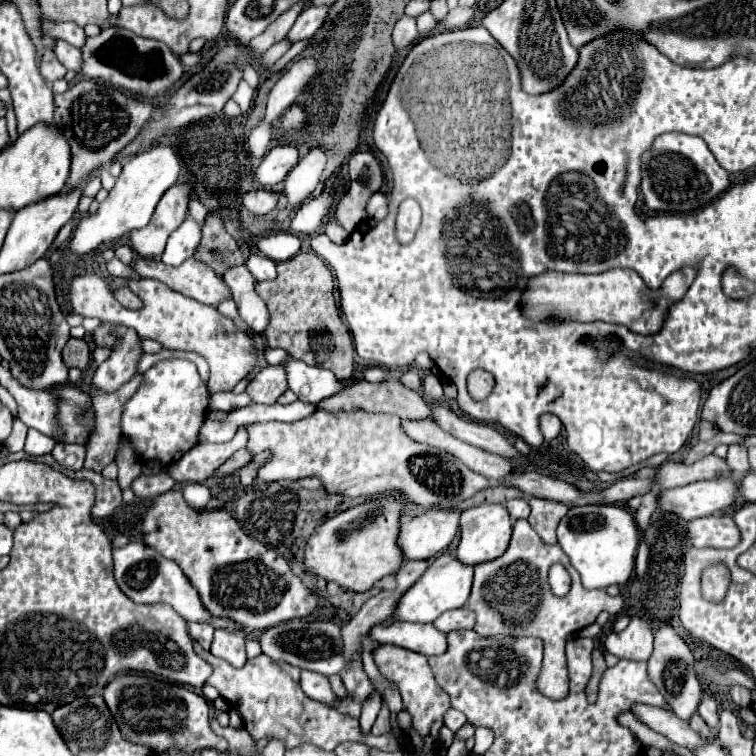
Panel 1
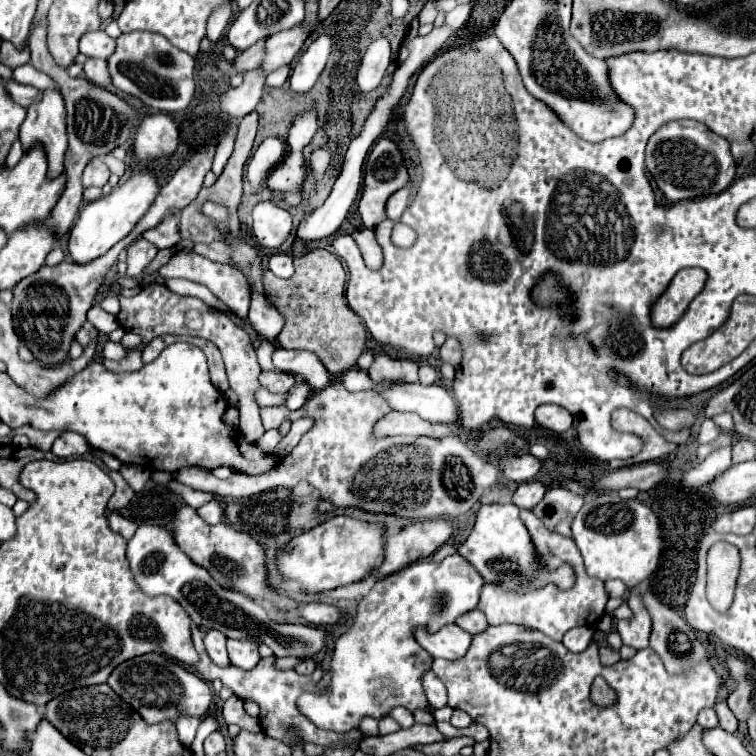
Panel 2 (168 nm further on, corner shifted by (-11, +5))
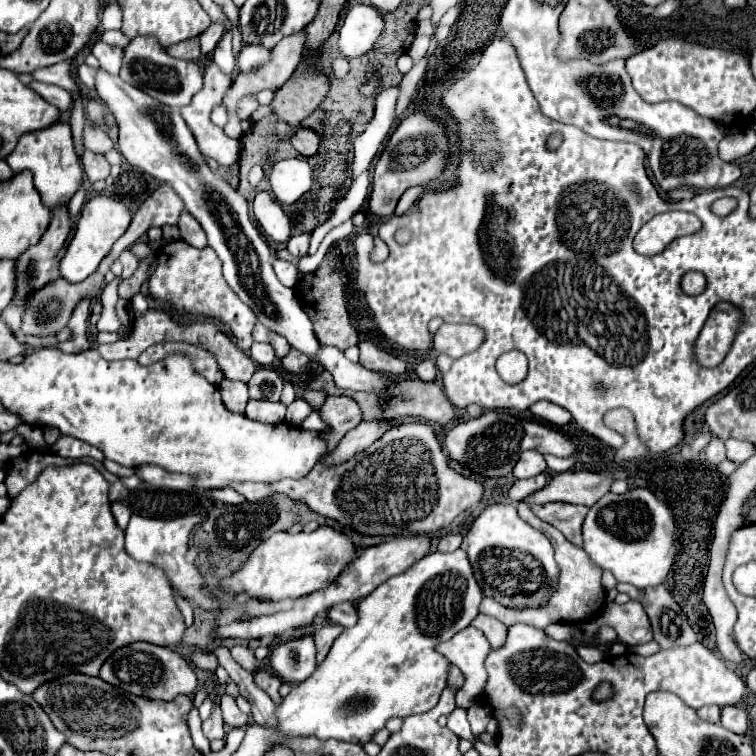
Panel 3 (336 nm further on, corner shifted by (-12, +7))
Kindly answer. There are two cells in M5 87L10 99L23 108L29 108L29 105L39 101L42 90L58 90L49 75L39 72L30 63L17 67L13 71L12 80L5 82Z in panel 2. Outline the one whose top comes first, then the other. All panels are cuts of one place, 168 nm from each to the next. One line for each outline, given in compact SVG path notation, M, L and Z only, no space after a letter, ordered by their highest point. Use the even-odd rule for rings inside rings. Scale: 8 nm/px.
M30 63L17 67L13 71L12 81L22 83L23 85L29 85L40 90L58 90L58 86L52 81L49 75L39 72L39 70L35 69Z
M12 80L5 82L5 87L10 99L23 108L29 108L29 105L35 104L36 101L39 101L42 94L40 89Z

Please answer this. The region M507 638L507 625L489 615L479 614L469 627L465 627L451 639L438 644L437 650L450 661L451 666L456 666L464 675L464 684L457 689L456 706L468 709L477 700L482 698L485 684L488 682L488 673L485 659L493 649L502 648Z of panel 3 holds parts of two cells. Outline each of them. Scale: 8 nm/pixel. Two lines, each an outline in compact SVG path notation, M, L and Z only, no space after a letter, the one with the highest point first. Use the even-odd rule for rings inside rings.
M479 614L471 623L488 638L493 649L502 648L507 638L507 625L489 615Z
M470 624L451 639L438 644L437 650L451 666L458 667L463 673L464 684L457 689L456 706L468 709L482 698L488 682L485 659L493 651L488 638Z

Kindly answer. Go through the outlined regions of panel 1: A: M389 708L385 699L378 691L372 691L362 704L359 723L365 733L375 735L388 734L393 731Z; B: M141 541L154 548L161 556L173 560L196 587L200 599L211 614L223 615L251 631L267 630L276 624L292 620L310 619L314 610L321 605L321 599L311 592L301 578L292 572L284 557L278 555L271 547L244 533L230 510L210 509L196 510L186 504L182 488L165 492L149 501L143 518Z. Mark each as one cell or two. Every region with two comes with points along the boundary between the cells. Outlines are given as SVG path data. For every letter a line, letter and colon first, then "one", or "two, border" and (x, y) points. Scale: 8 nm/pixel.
A: two, border (382, 698), (377, 716), (370, 728), (371, 732)
B: one

